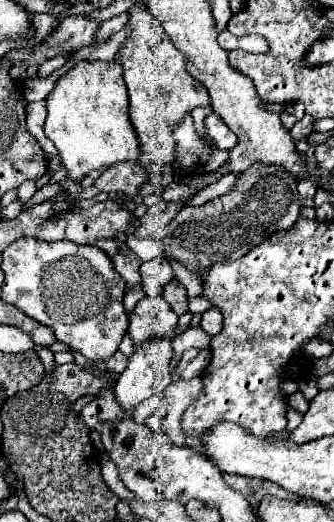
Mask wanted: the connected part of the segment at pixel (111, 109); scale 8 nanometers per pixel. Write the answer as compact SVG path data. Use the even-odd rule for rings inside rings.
M80 60L64 76L58 78L54 90L46 96L48 118L44 124L44 134L54 142L60 152L62 164L68 168L72 180L82 180L90 170L112 166L118 162L134 160L138 162L140 144L136 132L128 118L128 94L122 78L122 64L118 60Z

